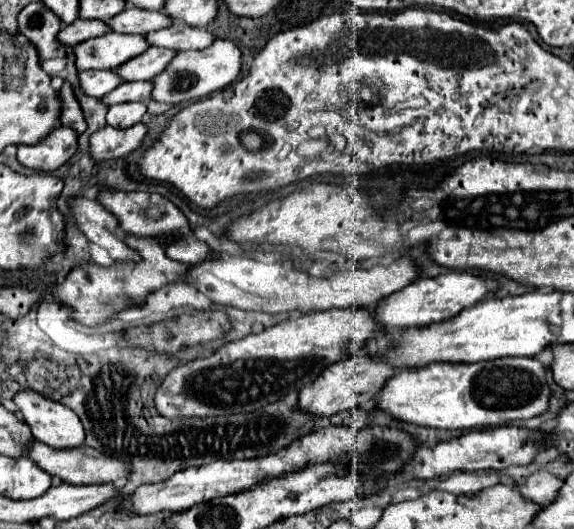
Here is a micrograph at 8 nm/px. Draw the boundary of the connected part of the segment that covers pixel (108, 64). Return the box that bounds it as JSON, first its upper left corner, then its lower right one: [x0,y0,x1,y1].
[75,31,149,69]

